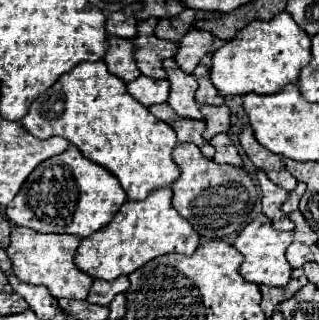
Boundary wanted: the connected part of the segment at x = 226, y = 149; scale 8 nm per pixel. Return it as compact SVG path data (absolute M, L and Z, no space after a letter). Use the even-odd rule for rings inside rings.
M217 134L211 140L211 144L215 148L215 156L213 156L215 162L219 162L219 164L231 164L231 166L241 166L243 164L237 148L233 146L233 142L229 140L227 134Z

